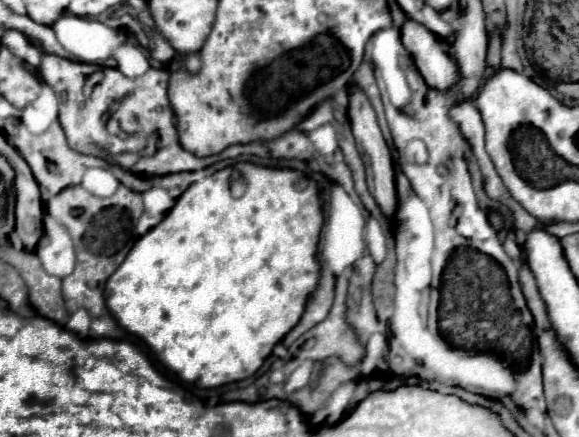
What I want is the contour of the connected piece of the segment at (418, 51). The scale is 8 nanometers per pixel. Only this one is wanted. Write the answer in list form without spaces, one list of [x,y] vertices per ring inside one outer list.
[[[406,17],[400,29],[400,41],[414,57],[418,71],[430,87],[448,89],[458,79],[456,65],[450,55],[446,55],[444,43],[440,43],[438,37],[430,33],[424,25]]]

